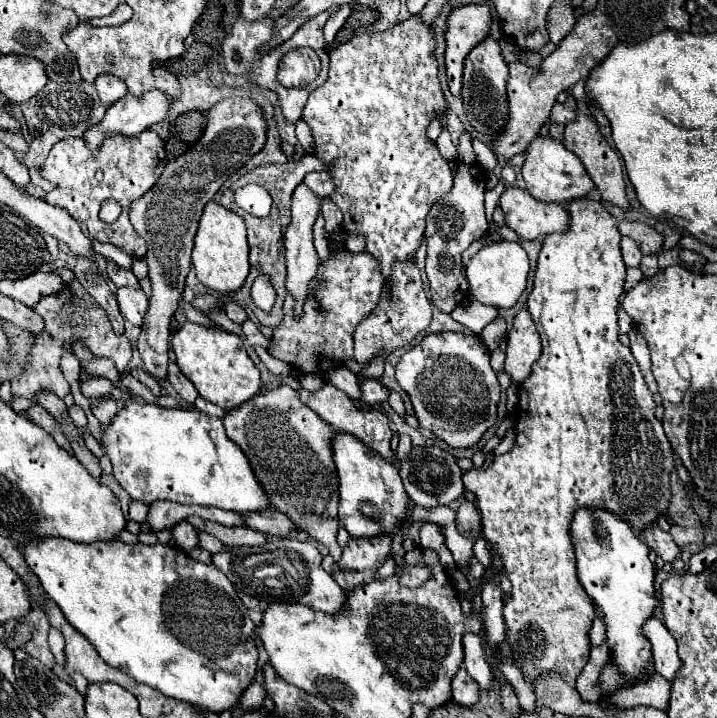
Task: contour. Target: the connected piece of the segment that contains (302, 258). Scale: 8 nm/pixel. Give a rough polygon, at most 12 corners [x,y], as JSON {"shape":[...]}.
{"shape":[[300,183],[284,235],[286,289],[302,313],[306,283],[316,275],[312,225],[320,199]]}

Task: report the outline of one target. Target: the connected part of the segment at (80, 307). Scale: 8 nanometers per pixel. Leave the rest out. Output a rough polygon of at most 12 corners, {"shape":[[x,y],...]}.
{"shape":[[72,279],[38,301],[44,329],[12,395],[70,393],[60,359],[80,341],[120,375],[132,347]]}

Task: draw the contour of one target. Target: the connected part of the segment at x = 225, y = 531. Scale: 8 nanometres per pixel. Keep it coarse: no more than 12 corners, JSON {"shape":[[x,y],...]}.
{"shape":[[192,517],[196,529],[224,545],[260,547],[266,535],[250,527],[226,527]]}

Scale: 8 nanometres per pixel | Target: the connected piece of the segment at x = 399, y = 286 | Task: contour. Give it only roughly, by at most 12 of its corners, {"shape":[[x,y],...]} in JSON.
{"shape":[[414,261],[392,263],[374,311],[356,325],[354,357],[368,363],[430,325]]}

